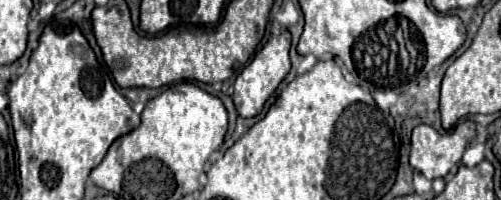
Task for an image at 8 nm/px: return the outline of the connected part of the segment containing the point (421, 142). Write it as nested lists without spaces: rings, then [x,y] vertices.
[[[461,122],[447,134],[439,134],[429,124],[419,124],[411,134],[411,166],[425,178],[445,176],[461,162],[463,150],[475,136],[475,122]]]

